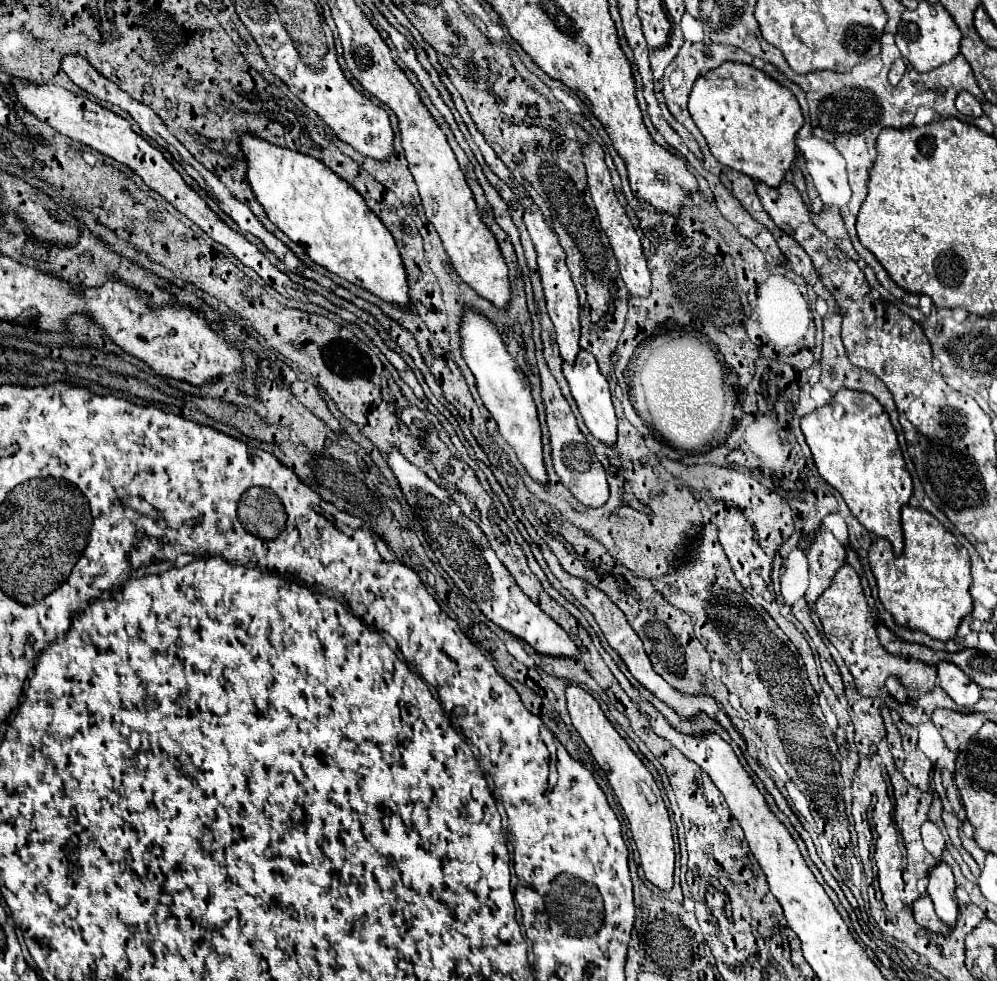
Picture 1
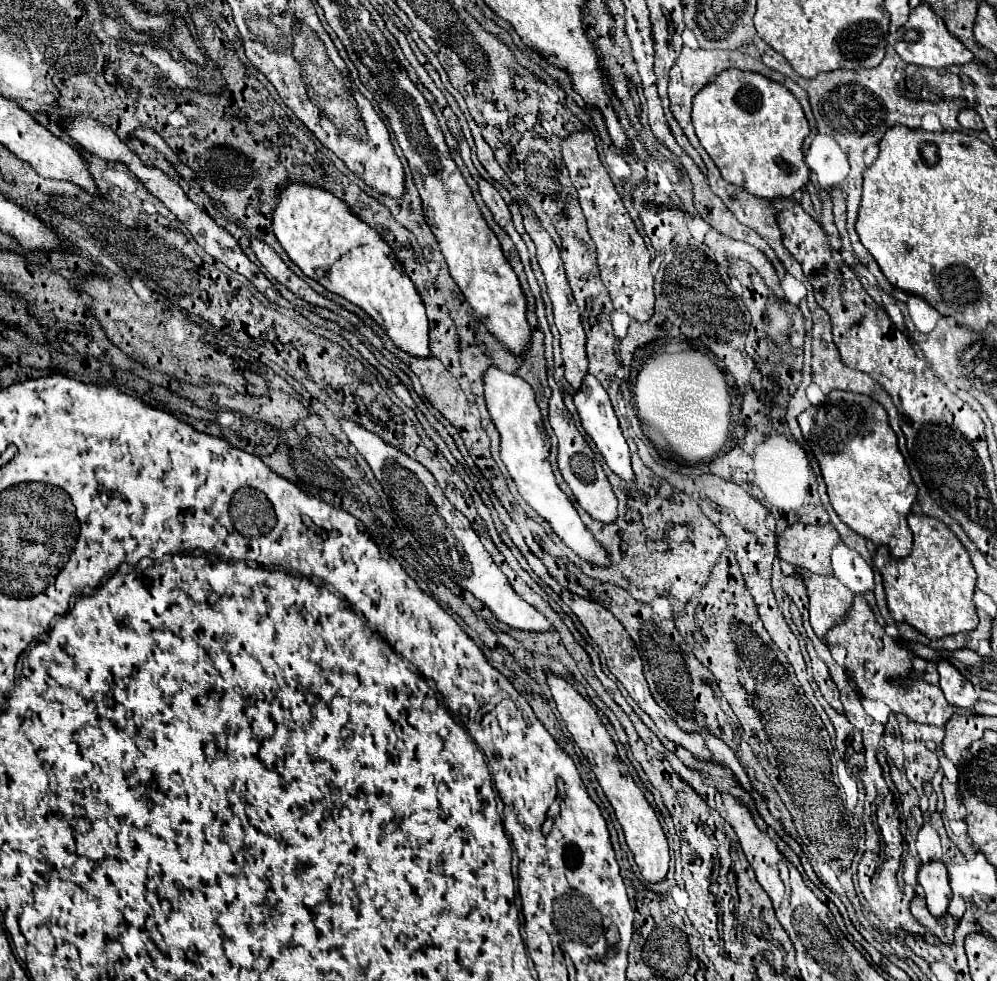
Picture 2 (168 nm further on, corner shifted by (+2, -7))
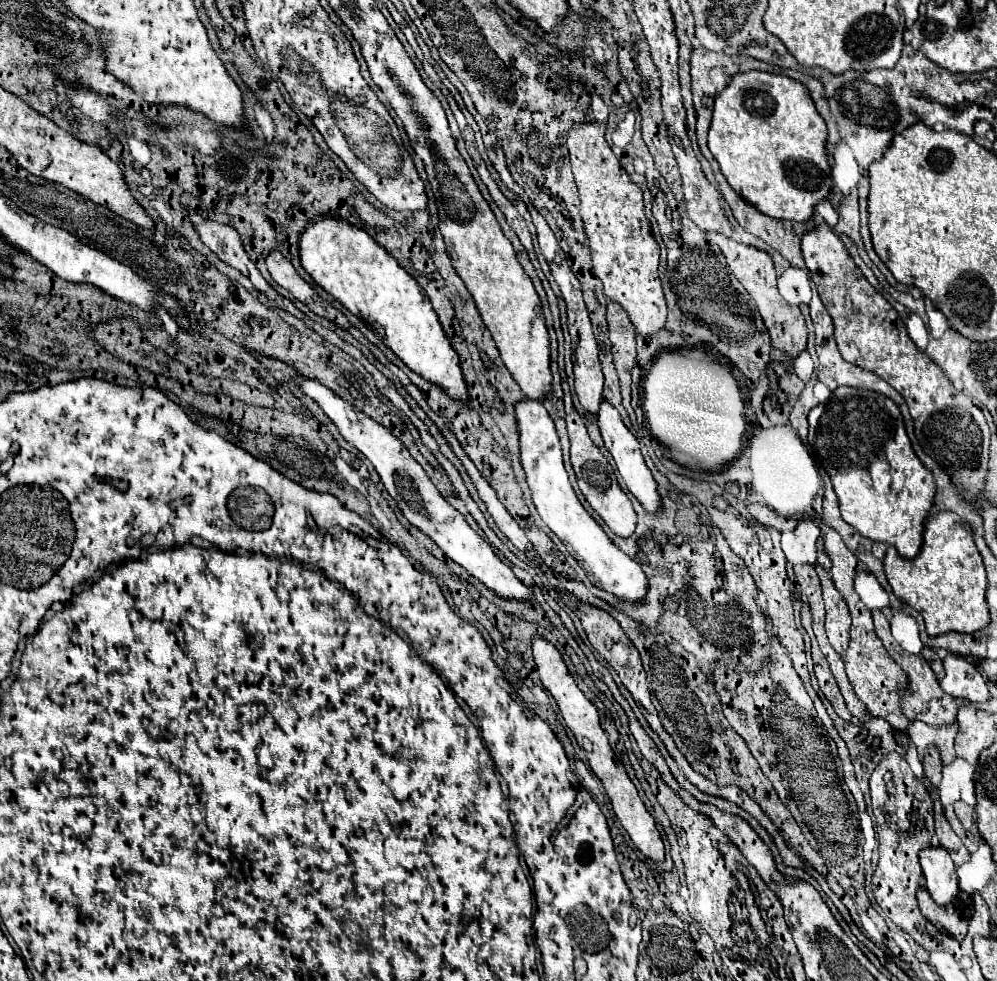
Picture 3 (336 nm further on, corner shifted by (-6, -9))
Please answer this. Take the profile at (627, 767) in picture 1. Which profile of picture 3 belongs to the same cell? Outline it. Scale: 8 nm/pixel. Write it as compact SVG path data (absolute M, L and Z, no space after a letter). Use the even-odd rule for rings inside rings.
M533 634L531 636L531 650L533 650L533 660L535 660L535 666L537 666L537 672L539 672L539 678L541 678L541 684L543 688L555 698L557 706L559 706L559 712L565 720L565 724L569 726L569 730L573 732L577 744L585 750L585 756L589 760L589 766L593 770L593 774L601 780L603 788L605 788L605 794L609 796L611 804L613 804L613 812L615 816L619 818L621 826L627 830L627 834L631 836L631 840L635 842L635 846L647 856L651 858L653 862L661 862L665 860L665 854L663 854L663 840L661 840L661 834L655 826L655 820L653 816L649 814L649 810L645 808L645 804L641 802L639 794L637 794L637 788L635 784L629 780L623 764L619 760L615 760L615 754L607 742L607 736L599 724L599 714L597 714L597 708L583 696L583 692L577 688L573 676L569 674L565 662L563 662L563 656L561 652L549 642L545 640L543 636L539 634Z

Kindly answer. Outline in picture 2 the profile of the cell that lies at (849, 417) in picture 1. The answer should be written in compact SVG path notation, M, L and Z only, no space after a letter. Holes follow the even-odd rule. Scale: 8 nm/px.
M833 390L819 408L807 408L799 416L799 426L819 462L831 506L841 520L877 546L889 546L893 558L909 556L913 540L907 514L915 502L917 486L897 448L885 408L869 396Z

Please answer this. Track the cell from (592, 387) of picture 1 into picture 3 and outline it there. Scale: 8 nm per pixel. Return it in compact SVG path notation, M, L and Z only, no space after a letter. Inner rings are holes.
M601 402L601 410L599 410L599 416L597 416L597 422L599 422L599 430L601 430L601 436L605 440L605 448L611 452L615 464L617 464L617 470L621 474L621 478L625 480L627 484L627 490L641 502L641 506L651 512L651 514L659 514L661 512L661 496L657 492L657 482L651 474L651 470L647 468L643 456L641 456L641 448L639 448L639 442L637 438L627 430L627 426L623 424L619 412L609 404L609 402Z

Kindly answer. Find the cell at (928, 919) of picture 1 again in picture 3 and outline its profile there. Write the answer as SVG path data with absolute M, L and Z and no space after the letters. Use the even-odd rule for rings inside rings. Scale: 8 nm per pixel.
M919 888L917 900L919 900L919 908L921 908L923 916L931 924L935 924L939 932L949 934L955 940L963 940L967 936L967 920L963 918L961 912L957 912L957 908L953 904L937 906L925 888Z

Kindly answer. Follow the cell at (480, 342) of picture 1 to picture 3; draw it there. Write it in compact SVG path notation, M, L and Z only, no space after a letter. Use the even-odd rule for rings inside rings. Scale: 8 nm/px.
M523 400L517 404L517 424L519 424L519 446L521 446L521 464L527 474L527 484L533 494L533 502L537 506L539 516L543 522L559 536L559 540L565 544L569 554L579 562L579 566L585 570L591 584L597 588L617 596L621 602L645 602L647 594L647 578L641 566L631 560L625 552L621 552L609 536L603 532L603 528L591 518L591 514L583 508L579 502L569 476L563 468L561 458L561 444L557 430L545 410L545 406L537 400Z

